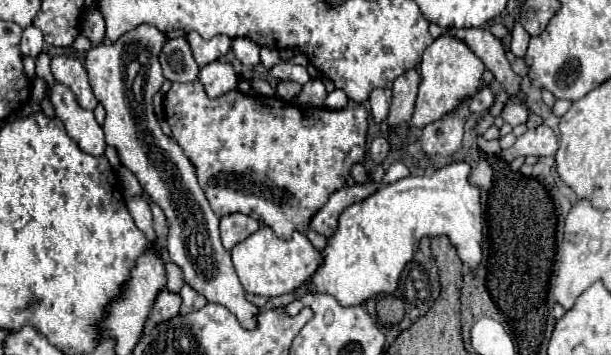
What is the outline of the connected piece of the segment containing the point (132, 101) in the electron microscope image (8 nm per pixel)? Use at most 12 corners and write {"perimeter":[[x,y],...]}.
{"perimeter":[[142,25],[86,53],[106,143],[168,217],[184,283],[244,329],[220,217],[162,133],[152,97],[166,35]]}

